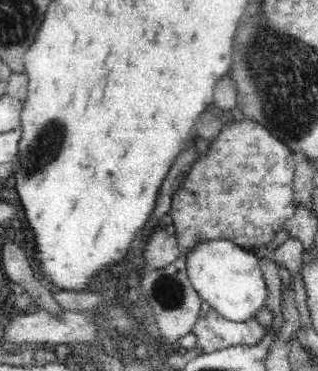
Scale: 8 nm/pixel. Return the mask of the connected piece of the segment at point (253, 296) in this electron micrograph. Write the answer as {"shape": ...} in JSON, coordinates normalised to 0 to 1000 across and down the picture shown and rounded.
{"shape":[[[711,644],[648,647],[623,658],[585,695],[588,741],[664,836],[730,868],[774,868],[840,825],[843,774],[830,749],[818,695],[799,682],[736,663]]]}

